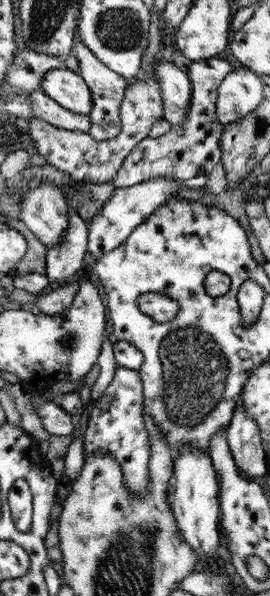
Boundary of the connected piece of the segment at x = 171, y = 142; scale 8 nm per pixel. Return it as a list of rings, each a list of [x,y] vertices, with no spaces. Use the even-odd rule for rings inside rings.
[[[218,57],[201,59],[192,62],[188,68],[188,77],[192,82],[192,95],[190,98],[190,107],[187,111],[183,125],[172,125],[171,130],[162,137],[148,137],[138,142],[138,145],[130,152],[130,155],[122,162],[121,169],[118,170],[113,184],[116,188],[132,187],[143,181],[156,177],[172,177],[176,180],[187,180],[198,175],[208,175],[214,169],[214,165],[221,161],[221,135],[223,125],[218,121],[216,102],[218,88],[221,81],[228,73],[236,69],[227,60]]]

